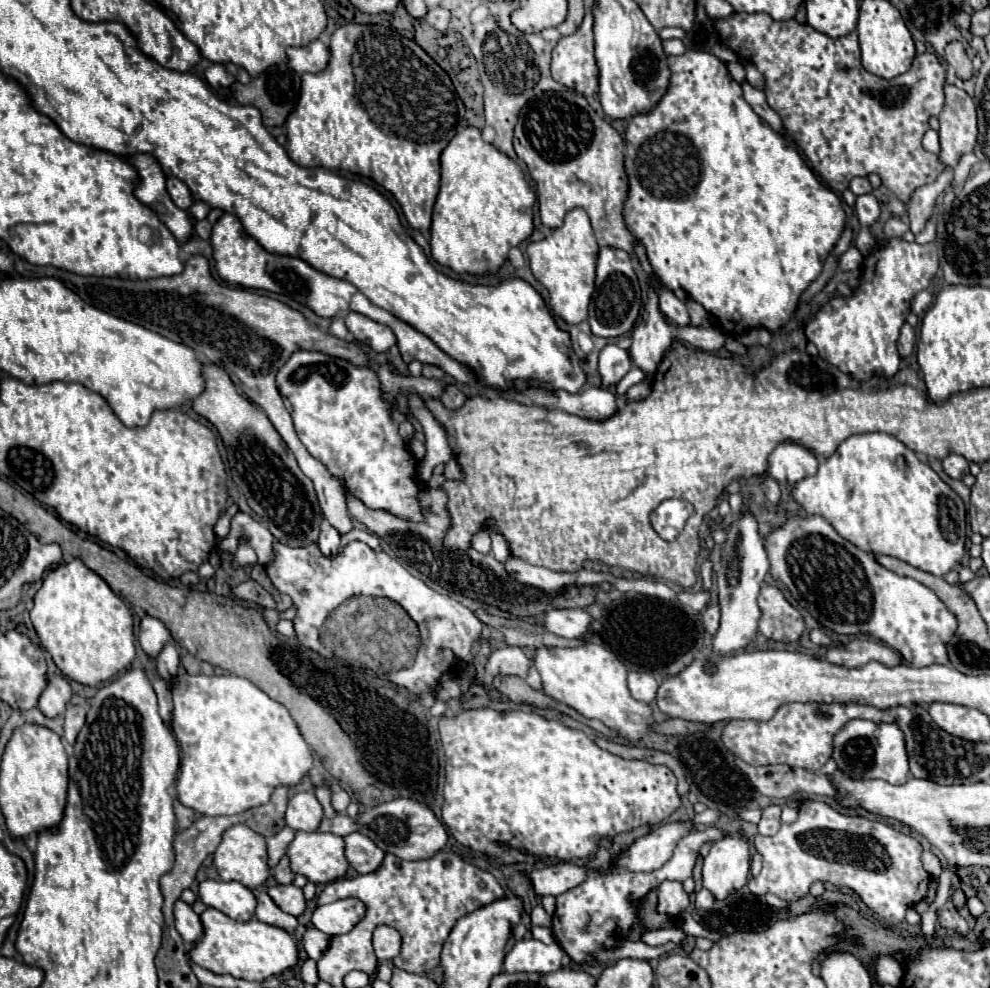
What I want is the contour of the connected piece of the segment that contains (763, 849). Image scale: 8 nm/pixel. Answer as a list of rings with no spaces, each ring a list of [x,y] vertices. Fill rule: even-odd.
[[[821,800],[803,802],[799,818],[793,824],[783,824],[777,834],[757,834],[755,846],[763,858],[763,868],[769,870],[769,882],[757,882],[755,896],[771,892],[793,902],[809,894],[813,882],[827,882],[851,888],[873,914],[889,926],[897,926],[905,920],[907,908],[927,894],[929,874],[919,860],[923,850],[919,840],[885,822],[841,814]]]

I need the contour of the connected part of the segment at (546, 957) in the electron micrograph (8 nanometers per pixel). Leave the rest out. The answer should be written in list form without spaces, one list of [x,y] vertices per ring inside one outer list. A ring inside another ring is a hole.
[[[523,938],[515,942],[515,946],[507,952],[503,968],[507,972],[555,972],[561,968],[563,950],[557,942],[543,944],[535,938]]]

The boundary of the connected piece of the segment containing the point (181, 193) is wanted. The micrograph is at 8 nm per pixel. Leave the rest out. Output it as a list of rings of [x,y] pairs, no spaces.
[[[167,178],[167,192],[175,202],[175,206],[179,206],[181,210],[187,210],[193,204],[189,188],[179,178]]]

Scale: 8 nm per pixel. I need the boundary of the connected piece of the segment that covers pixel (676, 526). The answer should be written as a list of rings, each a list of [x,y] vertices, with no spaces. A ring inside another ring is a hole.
[[[665,500],[651,512],[651,524],[661,538],[673,540],[681,532],[685,520],[691,514],[693,514],[693,506],[689,502]]]

